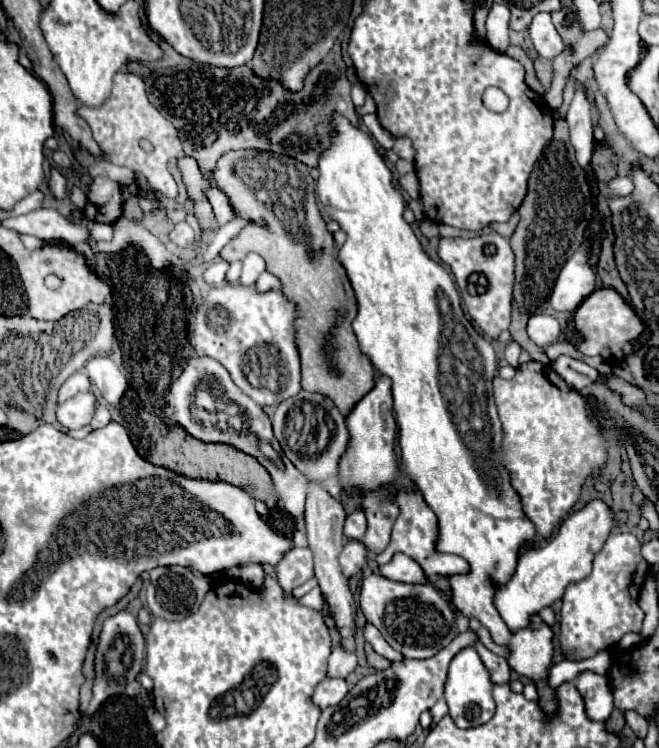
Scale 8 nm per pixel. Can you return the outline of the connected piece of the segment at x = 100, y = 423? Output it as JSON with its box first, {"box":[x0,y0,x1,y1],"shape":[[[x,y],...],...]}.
{"box":[91,404,111,430],"shape":[[[99,404],[99,406],[97,406],[97,412],[95,412],[95,416],[93,416],[91,428],[93,428],[93,430],[97,430],[97,428],[105,428],[109,422],[111,422],[111,412],[107,410],[105,404]]]}

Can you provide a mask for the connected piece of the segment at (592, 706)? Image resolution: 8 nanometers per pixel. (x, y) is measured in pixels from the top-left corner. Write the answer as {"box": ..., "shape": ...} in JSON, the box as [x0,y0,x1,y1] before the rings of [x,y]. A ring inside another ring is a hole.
{"box":[575,672,613,720],"shape":[[[581,672],[575,680],[577,690],[585,700],[585,710],[591,720],[607,720],[613,710],[613,692],[607,676],[595,672]]]}

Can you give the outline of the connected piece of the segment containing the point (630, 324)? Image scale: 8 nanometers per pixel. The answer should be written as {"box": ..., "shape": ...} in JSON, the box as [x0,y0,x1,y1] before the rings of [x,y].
{"box":[573,288,643,364],"shape":[[[599,288],[589,294],[573,314],[573,326],[581,336],[575,348],[587,356],[605,356],[611,364],[621,364],[627,356],[635,354],[633,342],[643,334],[643,322],[631,306],[613,288]]]}

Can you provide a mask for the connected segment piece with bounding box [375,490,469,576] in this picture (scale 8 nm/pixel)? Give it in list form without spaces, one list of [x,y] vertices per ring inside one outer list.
[[[413,490],[411,494],[407,492],[397,492],[395,496],[401,514],[393,524],[393,532],[391,532],[391,542],[389,546],[381,552],[375,554],[375,562],[377,564],[387,564],[391,560],[393,554],[403,552],[407,556],[411,556],[415,562],[419,562],[419,566],[427,572],[427,574],[439,574],[439,576],[449,576],[449,574],[459,574],[459,572],[467,572],[469,564],[461,558],[461,556],[453,556],[453,554],[439,554],[435,550],[435,540],[437,540],[437,518],[431,512],[431,508],[425,504],[423,496]]]

